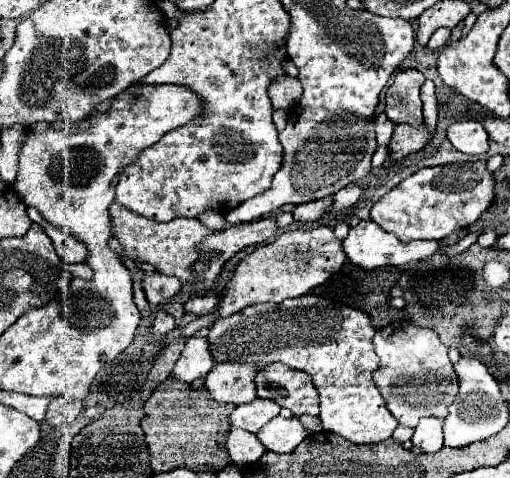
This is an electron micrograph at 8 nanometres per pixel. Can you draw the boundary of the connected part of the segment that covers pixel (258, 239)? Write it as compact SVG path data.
M274 217L234 225L224 231L216 231L214 235L208 235L202 239L200 257L192 265L192 271L198 275L200 283L210 283L218 277L222 265L230 257L246 249L246 245L258 245L272 239L272 233L276 231L278 231L278 225Z

